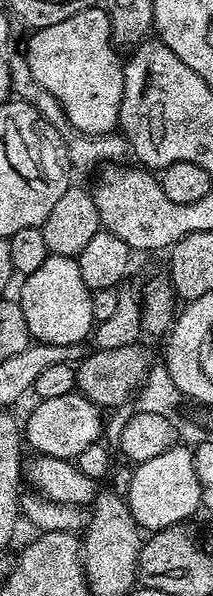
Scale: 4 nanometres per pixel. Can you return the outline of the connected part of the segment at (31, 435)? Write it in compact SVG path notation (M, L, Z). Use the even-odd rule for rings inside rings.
M79 392L62 397L40 400L23 422L23 436L33 452L42 456L74 461L87 447L98 443L103 436L103 412Z

